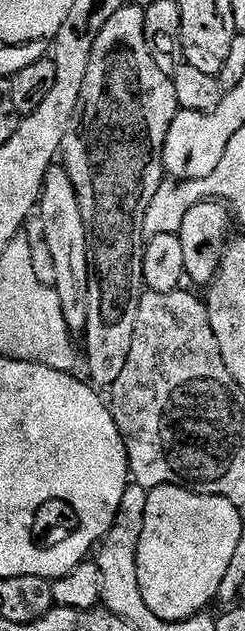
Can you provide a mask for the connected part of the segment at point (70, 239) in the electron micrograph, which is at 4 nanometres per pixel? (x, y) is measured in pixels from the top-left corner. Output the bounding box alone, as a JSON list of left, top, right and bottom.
[38,164,90,336]

